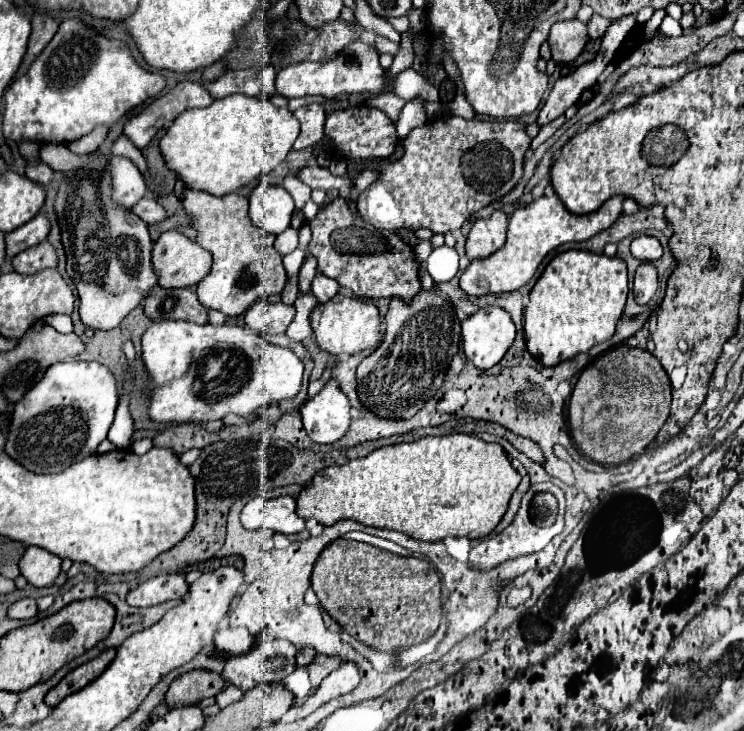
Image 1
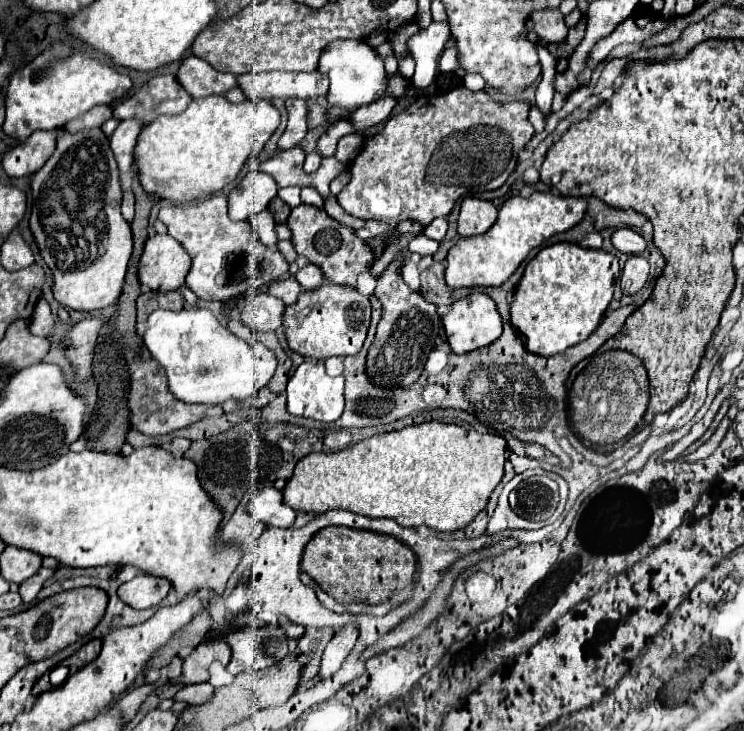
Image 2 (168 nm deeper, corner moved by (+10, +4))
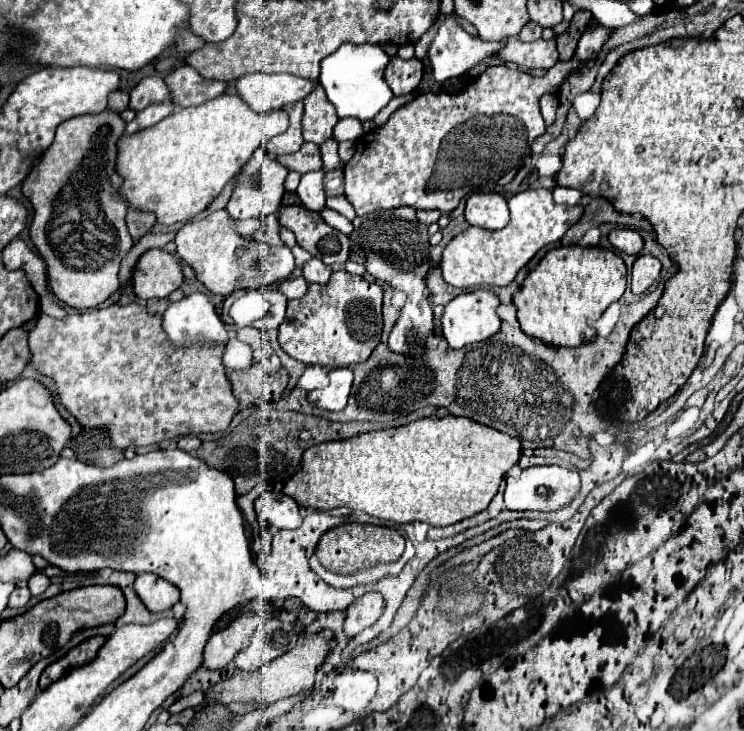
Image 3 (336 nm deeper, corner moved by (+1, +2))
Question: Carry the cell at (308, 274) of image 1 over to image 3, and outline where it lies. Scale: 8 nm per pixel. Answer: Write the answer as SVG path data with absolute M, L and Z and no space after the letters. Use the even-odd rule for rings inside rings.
M275 214L263 216L261 222L263 222L263 228L259 232L255 232L255 238L269 244L269 246L283 246L281 238L279 238L279 220L277 220L277 216Z

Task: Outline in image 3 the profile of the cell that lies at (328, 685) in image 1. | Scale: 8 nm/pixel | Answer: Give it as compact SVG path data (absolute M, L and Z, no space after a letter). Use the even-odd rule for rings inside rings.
M377 592L363 594L347 608L347 620L345 620L345 632L347 636L357 636L365 628L373 626L379 616L383 614L383 596Z

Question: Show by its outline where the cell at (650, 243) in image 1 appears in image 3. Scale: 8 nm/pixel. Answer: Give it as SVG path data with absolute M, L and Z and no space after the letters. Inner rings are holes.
M613 228L609 232L609 242L625 254L639 254L643 248L643 238L631 228Z

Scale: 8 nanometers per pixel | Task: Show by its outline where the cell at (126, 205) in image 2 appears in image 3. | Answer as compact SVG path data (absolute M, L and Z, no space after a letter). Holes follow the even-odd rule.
M137 210L127 212L127 228L129 228L133 242L143 238L147 232L151 232L153 224L155 224L155 214L145 214L145 212L137 212Z

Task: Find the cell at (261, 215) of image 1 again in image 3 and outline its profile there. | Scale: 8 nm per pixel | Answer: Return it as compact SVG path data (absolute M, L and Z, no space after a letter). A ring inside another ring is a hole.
M261 146L251 160L247 162L247 166L243 166L243 170L239 172L237 180L235 180L235 188L233 194L225 206L229 218L233 220L247 220L247 218L259 218L265 214L273 214L281 208L281 198L285 194L285 178L287 178L289 170L277 162L275 156L267 154L267 148Z

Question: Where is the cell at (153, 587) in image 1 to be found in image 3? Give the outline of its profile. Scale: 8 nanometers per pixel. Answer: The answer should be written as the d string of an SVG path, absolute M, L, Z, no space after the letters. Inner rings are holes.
M139 574L135 580L135 590L151 612L163 612L179 602L179 588L157 574Z

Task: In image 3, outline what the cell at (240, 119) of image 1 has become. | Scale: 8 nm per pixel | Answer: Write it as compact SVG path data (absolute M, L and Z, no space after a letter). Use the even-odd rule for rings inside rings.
M221 94L195 108L179 108L175 114L167 116L159 124L119 138L115 170L123 178L123 186L117 196L121 196L129 208L139 212L155 212L155 218L163 226L173 226L193 218L203 212L223 190L223 186L241 170L241 166L253 156L253 152L269 138L287 130L289 118L283 110L273 110L267 114L257 114L239 96Z

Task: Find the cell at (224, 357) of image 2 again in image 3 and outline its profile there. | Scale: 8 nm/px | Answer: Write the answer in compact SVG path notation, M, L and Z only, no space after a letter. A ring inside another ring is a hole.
M191 292L191 294L183 296L179 302L173 302L163 314L163 330L169 336L169 342L175 346L183 346L193 340L215 342L215 344L227 344L227 340L229 340L229 332L223 326L213 302L203 292Z

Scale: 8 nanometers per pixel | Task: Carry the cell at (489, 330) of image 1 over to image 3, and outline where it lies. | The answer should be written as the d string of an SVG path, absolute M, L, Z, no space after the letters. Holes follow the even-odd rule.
M473 290L473 292L465 292L465 294L459 294L457 298L453 298L445 306L445 312L441 316L441 332L443 332L443 338L447 340L447 344L451 348L459 350L467 344L477 344L477 342L483 342L483 340L491 338L493 334L497 334L499 326L501 326L501 320L497 316L497 306L499 306L499 298L491 290Z

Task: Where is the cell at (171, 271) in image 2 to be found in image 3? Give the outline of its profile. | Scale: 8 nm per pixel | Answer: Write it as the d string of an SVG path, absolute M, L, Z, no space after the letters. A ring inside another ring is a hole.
M151 248L139 258L139 262L133 268L133 290L137 298L165 298L181 286L181 266L175 268L171 260L177 258L161 248Z

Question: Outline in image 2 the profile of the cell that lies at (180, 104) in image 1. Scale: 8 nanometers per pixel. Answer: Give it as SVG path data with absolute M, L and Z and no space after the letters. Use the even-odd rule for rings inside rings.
M156 76L144 84L138 94L126 98L114 108L116 120L138 120L144 126L160 114L180 114L190 104L190 94L174 76Z

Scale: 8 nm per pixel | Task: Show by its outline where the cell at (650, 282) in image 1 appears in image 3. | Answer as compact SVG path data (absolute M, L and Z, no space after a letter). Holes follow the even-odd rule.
M637 256L631 270L631 290L633 294L643 294L659 276L661 262L655 256Z

